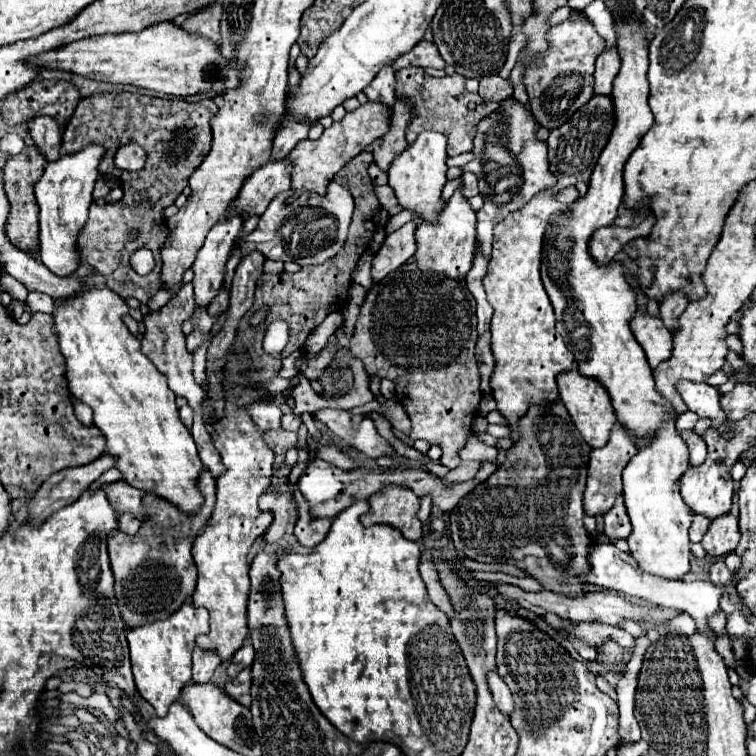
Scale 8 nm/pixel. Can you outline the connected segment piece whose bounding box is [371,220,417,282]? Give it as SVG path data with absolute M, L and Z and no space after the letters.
M407 222L405 226L401 226L399 230L395 230L393 234L387 234L383 246L379 248L379 252L373 258L373 280L379 282L381 278L385 278L389 272L393 272L395 268L399 268L401 264L405 264L413 254L415 254L415 228L417 222Z

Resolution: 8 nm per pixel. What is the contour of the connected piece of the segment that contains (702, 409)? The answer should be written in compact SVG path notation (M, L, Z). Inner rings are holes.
M677 382L677 392L689 410L699 414L699 418L709 418L711 428L723 434L723 438L733 438L731 420L721 410L717 388L703 382Z

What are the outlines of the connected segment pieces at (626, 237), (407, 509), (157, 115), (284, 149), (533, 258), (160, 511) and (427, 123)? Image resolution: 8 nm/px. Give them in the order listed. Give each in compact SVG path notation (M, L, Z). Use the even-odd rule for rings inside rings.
M647 216L637 228L607 226L607 228L597 230L597 234L593 234L593 238L589 240L589 252L593 254L593 260L607 264L631 240L649 236L649 230L653 228L653 224L655 224L653 216Z
M385 486L381 492L369 498L369 512L361 516L365 528L373 524L387 524L397 528L407 540L421 540L421 522L417 518L419 498L413 490L403 486Z
M129 92L93 94L79 102L75 116L63 130L63 154L75 154L75 150L83 150L85 144L101 144L105 154L101 158L99 172L103 176L117 178L121 184L121 202L91 206L87 226L79 238L81 258L103 274L107 278L107 286L121 298L133 296L141 304L147 304L149 296L161 288L161 246L169 236L163 208L175 202L175 198L187 186L189 176L209 154L209 120L215 116L215 112L217 104L209 98L190 103L149 96L129 98ZM151 104L157 104L157 108ZM125 142L135 142L147 152L147 162L139 172L125 172L113 164L117 148ZM139 248L149 248L155 256L155 268L147 276L139 276L129 264L129 256Z
M289 120L281 130L277 130L277 134L273 138L271 160L273 158L287 158L287 154L295 148L295 144L307 138L307 132L309 132L309 122Z
M541 192L541 194L535 194L523 208L511 212L493 230L493 254L489 260L487 274L483 278L483 286L487 290L487 300L495 310L491 318L491 336L493 336L491 352L495 358L495 370L491 374L491 392L497 402L497 410L505 416L507 422L517 422L517 418L521 418L521 414L525 414L525 410L531 404L545 406L545 402L555 402L559 398L555 378L561 372L567 372L573 368L573 354L567 350L563 338L555 330L553 306L549 302L549 296L539 276L545 226L549 226L551 214L561 214L561 212L569 212L567 206L555 202L553 192Z
M209 470L201 472L197 484L205 496L205 504L201 506L199 514L187 516L163 498L145 494L145 520L141 522L143 526L139 532L129 536L113 530L113 534L107 538L109 562L115 578L115 598L127 628L137 628L157 618L169 618L169 614L177 612L181 604L189 602L193 596L193 586L197 584L197 566L191 558L191 546L215 506L215 480Z
M401 68L395 74L397 84L397 98L411 100L413 110L413 122L409 122L407 134L407 146L411 146L417 138L417 134L425 130L435 130L447 136L447 154L457 156L463 152L473 150L473 138L477 130L477 122L481 118L487 118L489 114L499 110L499 102L485 102L479 94L471 94L465 90L465 78L461 74L447 74L443 78L431 78L421 68ZM469 102L475 102L477 108L469 110Z

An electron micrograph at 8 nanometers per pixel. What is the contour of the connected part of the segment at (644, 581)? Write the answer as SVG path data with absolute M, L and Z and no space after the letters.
M595 544L589 550L589 566L591 568L589 568L589 574L585 574L585 584L593 584L593 586L601 586L605 590L615 590L615 592L621 592L627 596L635 596L645 604L683 610L697 622L699 632L705 632L709 636L717 638L717 634L709 628L707 622L715 612L719 612L719 598L725 592L723 586L715 586L713 582L681 582L681 580L657 578L657 576L641 570L631 554L621 552L613 544Z

